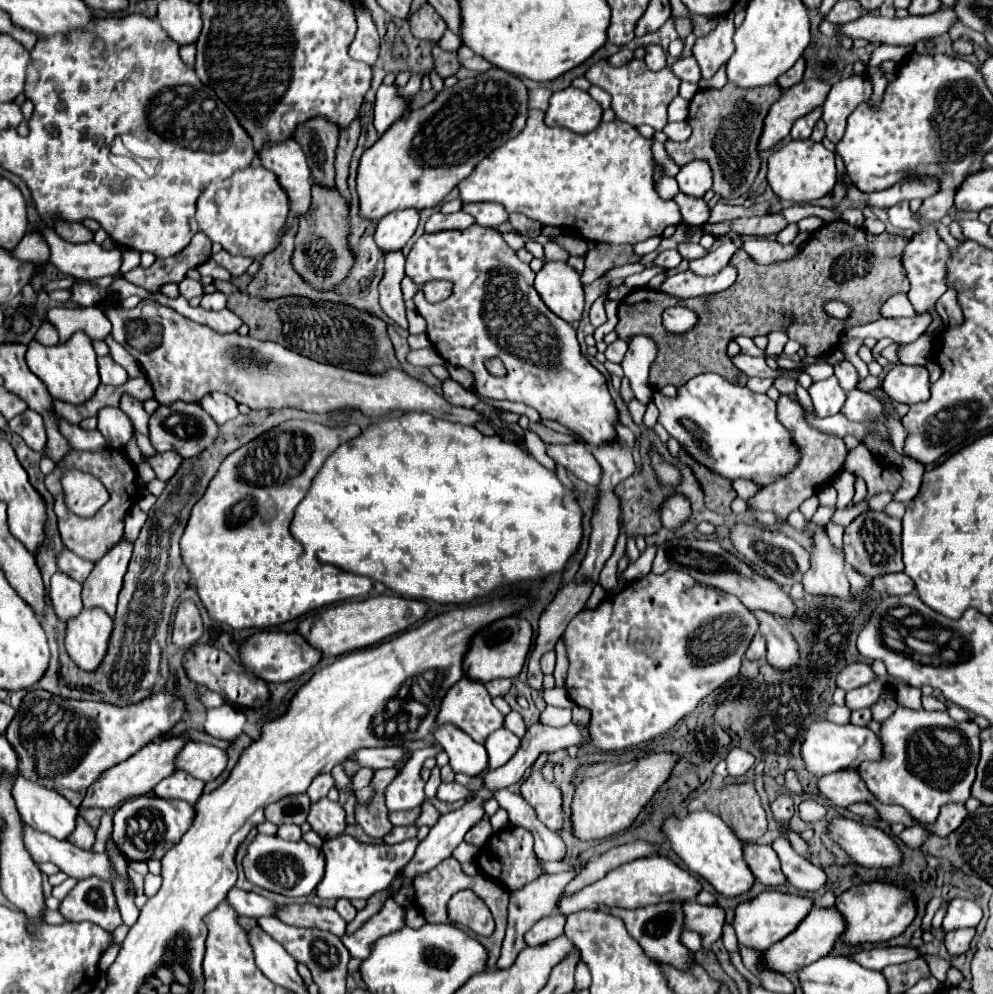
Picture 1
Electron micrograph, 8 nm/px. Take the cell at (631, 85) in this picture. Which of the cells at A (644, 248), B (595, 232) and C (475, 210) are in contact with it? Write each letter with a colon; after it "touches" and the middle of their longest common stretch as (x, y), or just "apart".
A: apart
B: touches (626, 122)
C: apart

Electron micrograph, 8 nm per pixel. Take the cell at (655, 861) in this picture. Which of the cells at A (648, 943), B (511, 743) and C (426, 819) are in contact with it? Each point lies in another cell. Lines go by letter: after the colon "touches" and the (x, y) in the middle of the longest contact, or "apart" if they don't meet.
A: touches (637, 907)
B: apart
C: apart

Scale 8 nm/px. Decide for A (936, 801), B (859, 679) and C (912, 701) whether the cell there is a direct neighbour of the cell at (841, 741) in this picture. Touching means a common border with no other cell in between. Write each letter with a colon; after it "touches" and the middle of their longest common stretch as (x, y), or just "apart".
A: touches (878, 757)
B: apart
C: apart

